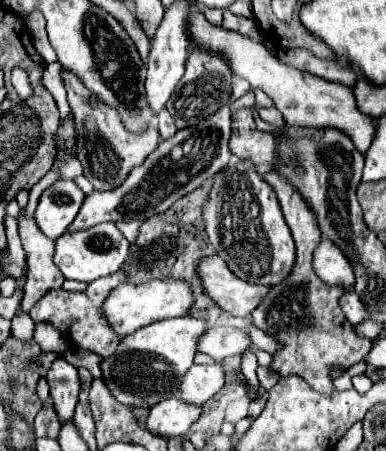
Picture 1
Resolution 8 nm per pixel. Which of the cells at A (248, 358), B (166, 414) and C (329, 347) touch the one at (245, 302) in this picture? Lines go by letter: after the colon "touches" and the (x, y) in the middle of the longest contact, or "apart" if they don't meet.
A: apart
B: apart
C: touches (261, 300)

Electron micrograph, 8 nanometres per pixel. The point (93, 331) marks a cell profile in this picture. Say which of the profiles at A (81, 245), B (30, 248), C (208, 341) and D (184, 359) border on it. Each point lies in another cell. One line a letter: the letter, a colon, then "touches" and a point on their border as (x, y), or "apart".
A: touches (103, 276)
B: touches (43, 295)
C: apart
D: touches (114, 351)

